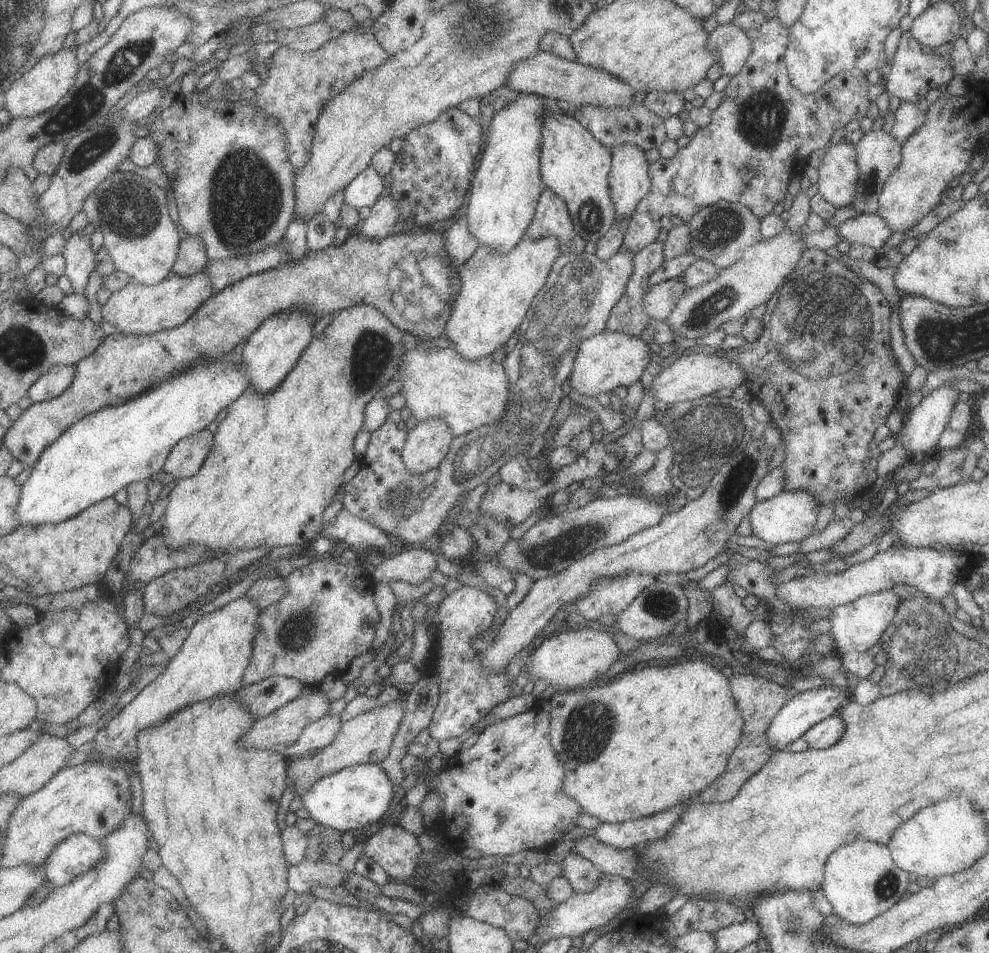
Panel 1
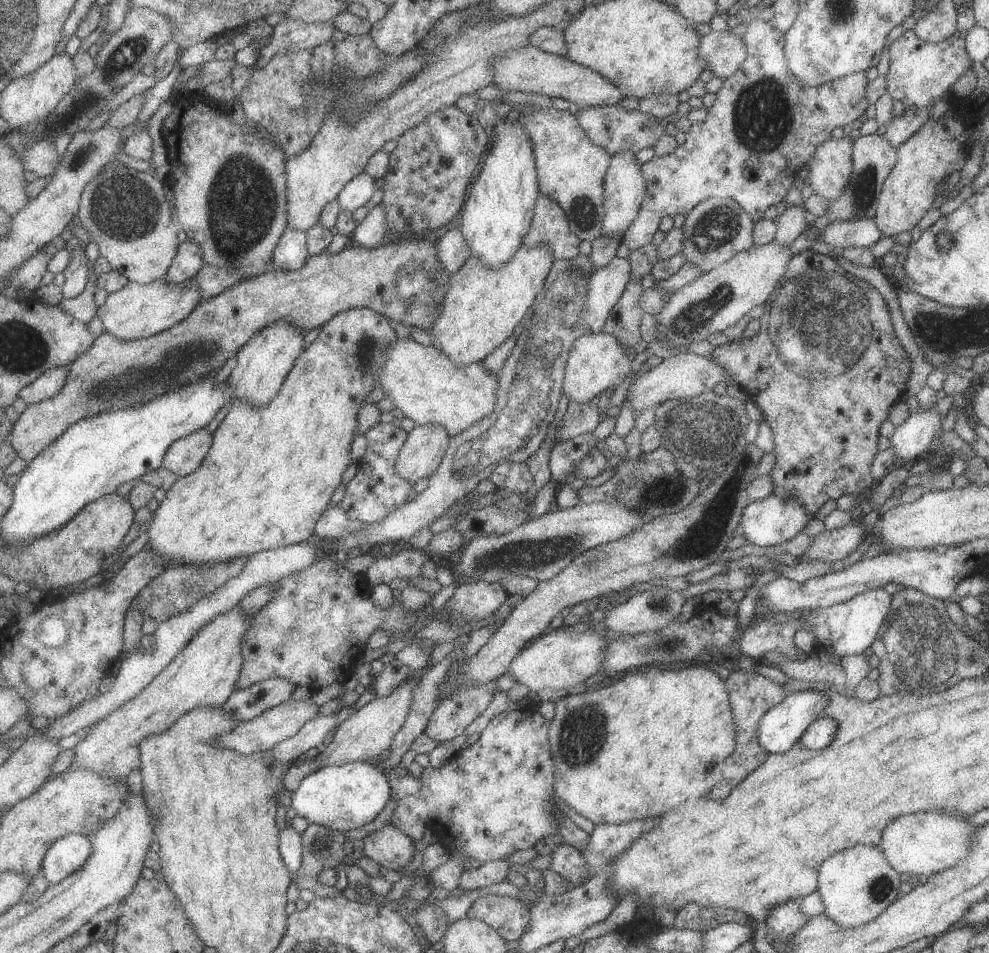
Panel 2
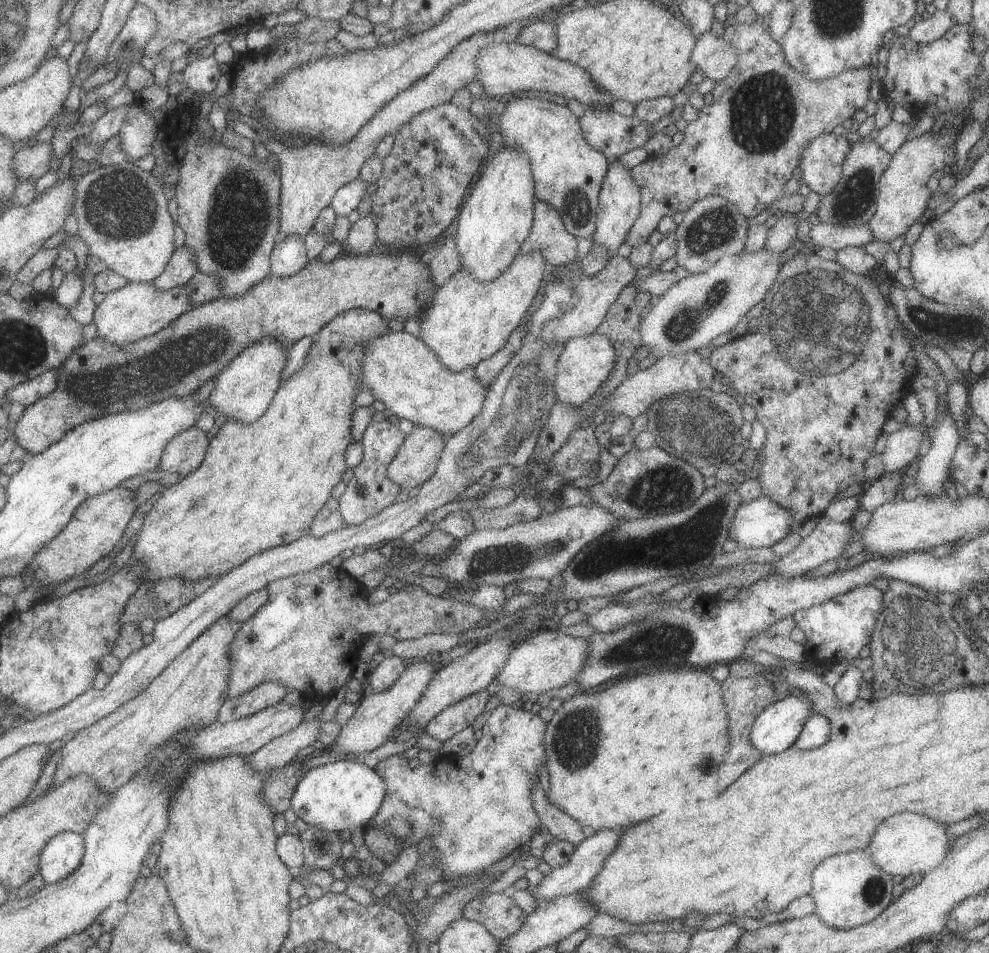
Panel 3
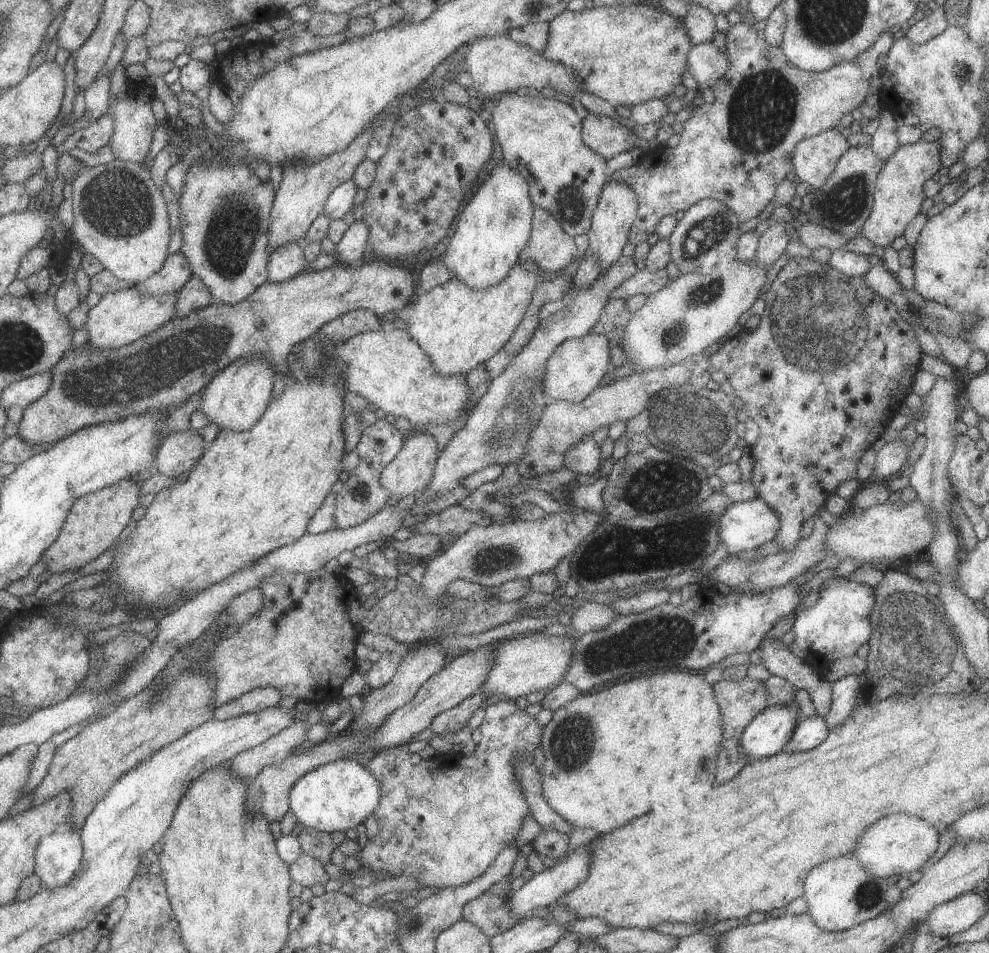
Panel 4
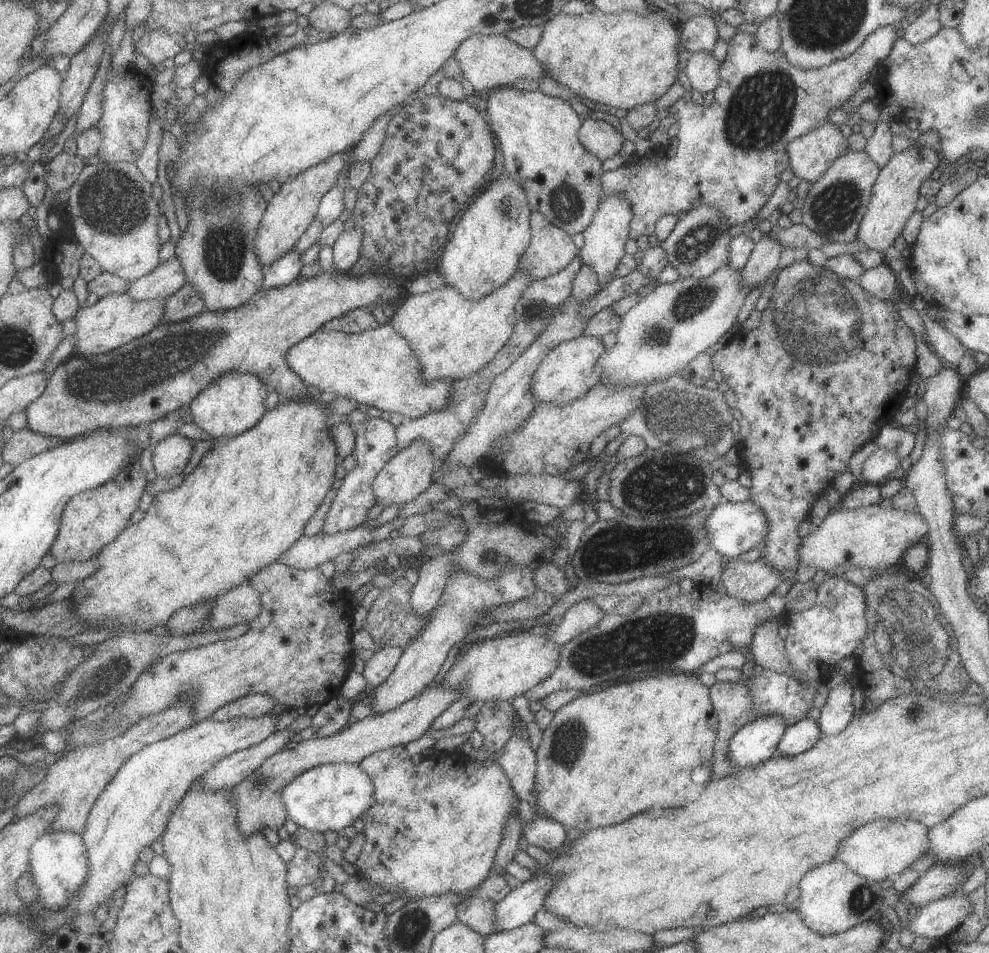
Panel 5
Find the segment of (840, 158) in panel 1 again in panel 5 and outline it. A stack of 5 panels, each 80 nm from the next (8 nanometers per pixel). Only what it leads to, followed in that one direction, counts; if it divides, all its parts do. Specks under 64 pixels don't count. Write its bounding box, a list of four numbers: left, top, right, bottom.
[787,122,848,183]

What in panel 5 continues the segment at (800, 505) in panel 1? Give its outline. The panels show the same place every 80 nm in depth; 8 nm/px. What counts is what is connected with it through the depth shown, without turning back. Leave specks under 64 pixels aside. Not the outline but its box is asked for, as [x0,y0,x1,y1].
[706,499,769,559]

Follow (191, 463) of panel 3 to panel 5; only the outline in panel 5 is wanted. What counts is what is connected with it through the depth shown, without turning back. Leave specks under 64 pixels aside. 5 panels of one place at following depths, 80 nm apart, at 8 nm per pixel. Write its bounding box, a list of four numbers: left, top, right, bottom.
[152,433,194,479]

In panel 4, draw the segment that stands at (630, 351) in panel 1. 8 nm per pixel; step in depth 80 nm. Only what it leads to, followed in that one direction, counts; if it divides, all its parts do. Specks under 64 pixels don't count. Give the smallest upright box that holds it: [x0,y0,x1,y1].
[544,333,615,402]

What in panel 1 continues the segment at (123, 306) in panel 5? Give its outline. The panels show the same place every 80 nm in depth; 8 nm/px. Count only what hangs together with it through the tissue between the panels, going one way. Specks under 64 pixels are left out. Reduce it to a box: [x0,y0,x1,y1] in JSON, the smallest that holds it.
[101,269,215,335]

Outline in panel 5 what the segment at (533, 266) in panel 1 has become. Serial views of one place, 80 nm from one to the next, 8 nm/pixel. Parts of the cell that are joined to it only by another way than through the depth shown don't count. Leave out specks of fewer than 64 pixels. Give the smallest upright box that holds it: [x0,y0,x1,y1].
[390,269,534,381]

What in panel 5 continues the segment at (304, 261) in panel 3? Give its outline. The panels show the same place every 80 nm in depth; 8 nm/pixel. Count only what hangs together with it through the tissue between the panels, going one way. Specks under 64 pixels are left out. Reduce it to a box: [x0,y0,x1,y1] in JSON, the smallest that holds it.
[263,249,304,288]

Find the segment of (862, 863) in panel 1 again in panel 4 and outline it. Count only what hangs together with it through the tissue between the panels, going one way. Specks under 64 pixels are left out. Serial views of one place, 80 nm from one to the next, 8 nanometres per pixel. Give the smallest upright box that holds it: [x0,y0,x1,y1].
[804,854,890,931]

